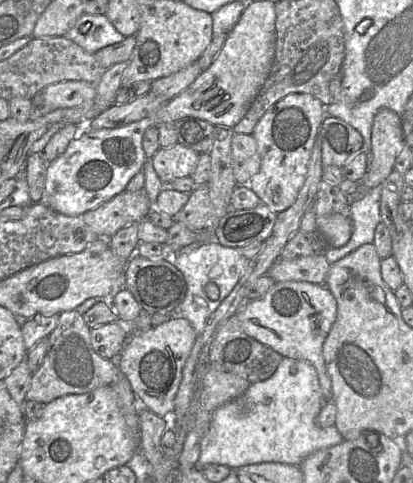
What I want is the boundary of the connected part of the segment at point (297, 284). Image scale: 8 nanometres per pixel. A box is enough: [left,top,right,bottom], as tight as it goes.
[236,281,337,402]

